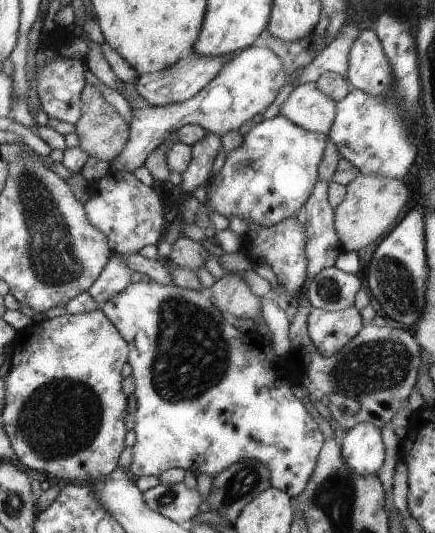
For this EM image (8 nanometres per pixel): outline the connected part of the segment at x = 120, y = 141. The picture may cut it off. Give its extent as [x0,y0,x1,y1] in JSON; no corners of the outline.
[75,85,128,162]

